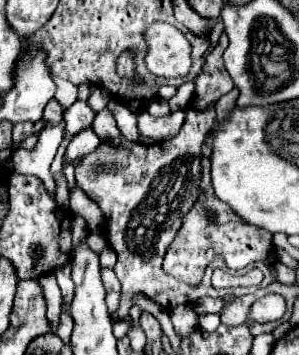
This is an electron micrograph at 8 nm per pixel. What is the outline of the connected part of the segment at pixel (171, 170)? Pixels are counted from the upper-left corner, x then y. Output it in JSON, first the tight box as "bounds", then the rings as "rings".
{"bounds":[75,35,234,323],"rings":[[[221,35],[219,39],[217,39],[217,45],[215,45],[215,49],[211,51],[211,55],[207,57],[207,67],[203,67],[201,69],[201,73],[197,75],[197,79],[195,79],[195,91],[197,91],[197,95],[189,101],[189,105],[185,107],[185,123],[183,123],[183,129],[179,131],[179,135],[177,137],[173,137],[173,139],[169,139],[169,141],[161,141],[152,145],[144,145],[135,141],[127,141],[125,137],[117,137],[117,139],[107,139],[107,141],[103,141],[93,153],[89,153],[89,155],[85,155],[83,157],[83,161],[81,161],[81,165],[77,165],[75,167],[75,179],[77,179],[77,185],[89,195],[89,197],[95,197],[93,201],[101,207],[101,211],[103,211],[103,215],[105,215],[105,219],[107,219],[107,241],[111,243],[111,247],[115,249],[115,253],[117,253],[117,265],[115,265],[115,275],[117,275],[117,279],[121,281],[121,301],[119,301],[119,307],[117,307],[117,311],[113,313],[113,323],[117,323],[117,321],[127,321],[127,323],[131,323],[131,317],[129,317],[129,309],[133,307],[133,297],[135,295],[145,295],[145,297],[149,297],[151,301],[155,301],[155,303],[159,303],[163,309],[175,309],[175,305],[193,305],[195,304],[199,298],[211,297],[211,298],[222,298],[222,297],[213,297],[213,295],[209,295],[209,291],[213,293],[213,291],[219,291],[212,287],[211,285],[211,277],[212,277],[212,262],[207,266],[202,282],[195,286],[187,285],[181,281],[175,281],[173,277],[169,277],[163,269],[161,269],[161,263],[163,263],[163,255],[165,255],[165,251],[167,251],[167,247],[169,247],[169,243],[173,241],[173,237],[177,235],[177,231],[179,231],[179,227],[181,227],[181,221],[183,221],[183,215],[195,205],[195,201],[197,201],[197,195],[199,195],[199,179],[201,179],[201,167],[199,167],[199,161],[201,161],[201,145],[205,143],[205,137],[207,137],[207,133],[213,129],[213,125],[215,125],[215,121],[217,121],[217,115],[215,112],[215,104],[216,102],[226,93],[231,91],[234,88],[234,82],[231,81],[231,77],[229,77],[229,73],[227,73],[227,69],[225,69],[225,65],[223,65],[223,51],[225,51],[225,47],[227,47],[227,37],[225,35]]]}

